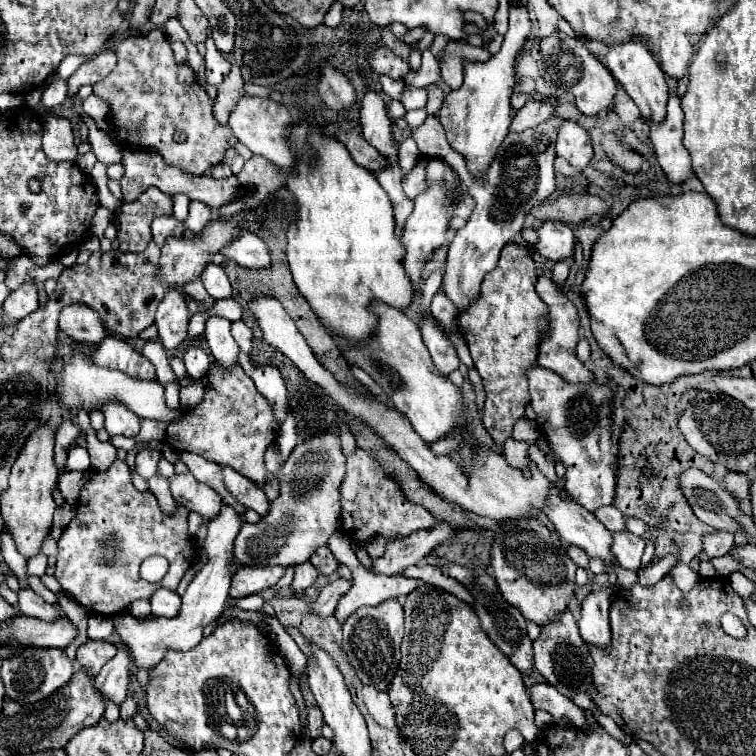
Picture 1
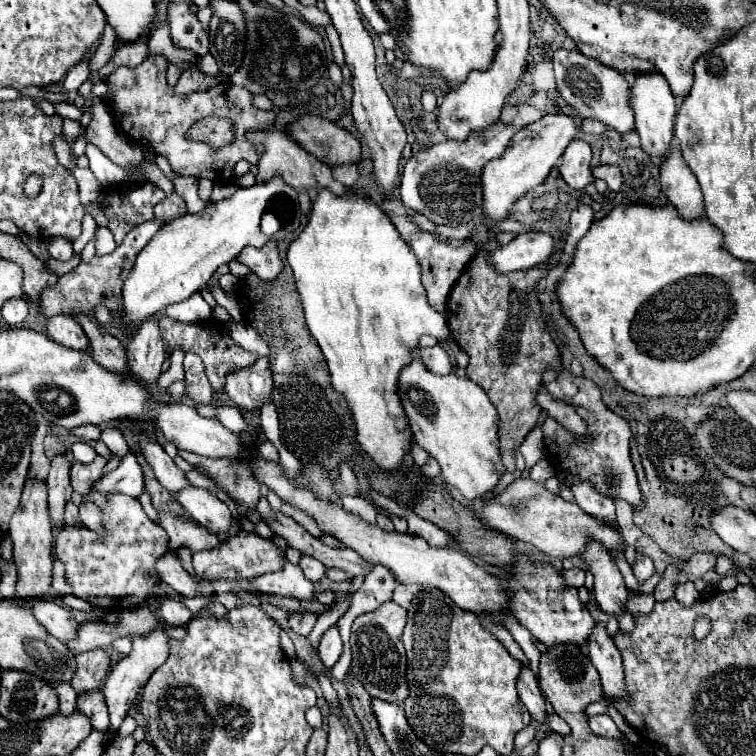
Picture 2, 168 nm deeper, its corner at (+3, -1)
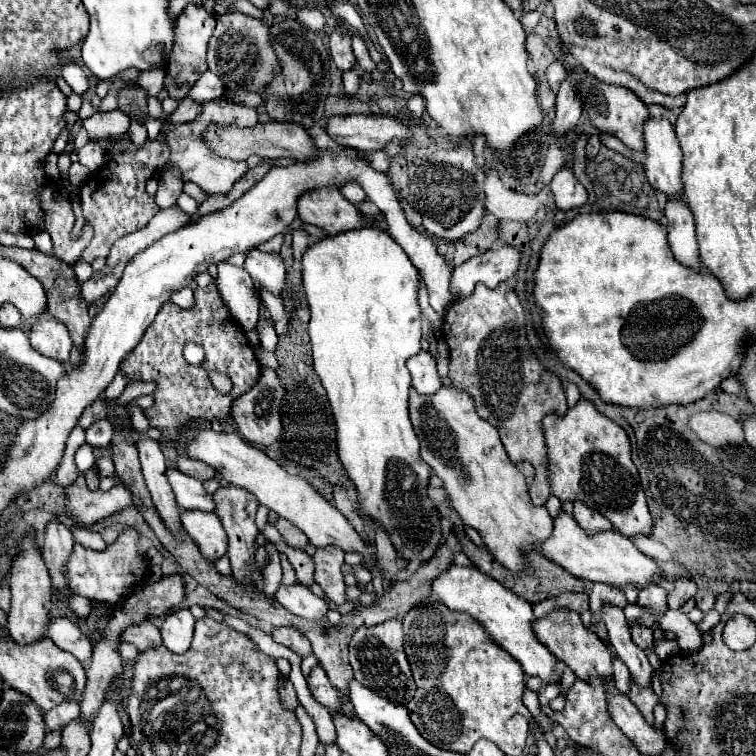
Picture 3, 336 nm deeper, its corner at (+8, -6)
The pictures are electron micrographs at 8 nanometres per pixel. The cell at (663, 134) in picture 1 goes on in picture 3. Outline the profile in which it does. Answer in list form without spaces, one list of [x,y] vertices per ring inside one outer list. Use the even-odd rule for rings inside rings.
[[[683,199],[667,201],[665,227],[667,227],[667,239],[673,257],[681,265],[693,271],[701,271],[701,259],[699,259],[697,237],[695,237],[695,219]]]

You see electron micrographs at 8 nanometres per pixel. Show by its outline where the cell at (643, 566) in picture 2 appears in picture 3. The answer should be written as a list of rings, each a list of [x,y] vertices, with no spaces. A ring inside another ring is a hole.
[[[645,587],[645,591],[639,591],[639,605],[653,615],[665,611],[667,607],[665,599],[667,599],[667,591],[663,587]]]

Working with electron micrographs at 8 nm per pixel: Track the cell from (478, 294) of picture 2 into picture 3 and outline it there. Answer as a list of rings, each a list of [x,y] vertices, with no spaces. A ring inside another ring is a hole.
[[[501,283],[495,289],[477,285],[469,299],[453,301],[443,319],[443,339],[449,345],[449,373],[455,389],[467,391],[481,419],[497,427],[513,463],[529,461],[535,467],[533,505],[545,505],[551,495],[547,477],[547,445],[541,421],[545,415],[565,415],[567,401],[561,381],[545,371],[533,353],[525,351],[525,315],[515,291]]]

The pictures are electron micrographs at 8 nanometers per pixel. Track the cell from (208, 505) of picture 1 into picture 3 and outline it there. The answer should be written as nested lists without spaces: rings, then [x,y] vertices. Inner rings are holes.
[[[181,511],[181,523],[209,563],[215,563],[227,553],[227,535],[215,513]]]

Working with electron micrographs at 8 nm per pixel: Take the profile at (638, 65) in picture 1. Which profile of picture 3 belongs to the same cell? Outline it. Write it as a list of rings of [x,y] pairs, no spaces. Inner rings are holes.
[[[651,117],[645,123],[645,155],[649,185],[667,199],[683,199],[683,151],[667,119]]]

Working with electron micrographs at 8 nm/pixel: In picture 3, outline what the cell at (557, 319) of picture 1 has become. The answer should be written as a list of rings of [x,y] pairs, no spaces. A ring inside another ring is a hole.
[[[581,399],[573,409],[567,411],[565,417],[549,415],[543,421],[545,441],[549,449],[549,479],[551,479],[551,493],[559,497],[561,503],[565,501],[581,501],[587,507],[599,511],[603,517],[611,521],[615,531],[625,537],[635,535],[649,535],[653,527],[653,519],[649,515],[647,499],[643,487],[639,487],[639,473],[631,461],[631,443],[627,433],[611,419],[601,415],[593,403]]]

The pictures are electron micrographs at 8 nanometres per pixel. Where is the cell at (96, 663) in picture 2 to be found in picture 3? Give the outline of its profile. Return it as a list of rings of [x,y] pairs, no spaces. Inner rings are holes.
[[[61,703],[61,707],[55,707],[53,711],[47,711],[43,715],[47,733],[51,733],[51,731],[63,731],[63,727],[69,721],[77,719],[77,711],[79,711],[79,703]]]

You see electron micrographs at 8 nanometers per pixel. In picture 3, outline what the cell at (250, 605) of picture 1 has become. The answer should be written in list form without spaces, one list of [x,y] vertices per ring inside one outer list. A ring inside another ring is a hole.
[[[147,619],[145,623],[137,623],[137,625],[129,627],[129,629],[125,629],[123,641],[125,643],[133,643],[139,651],[145,651],[145,649],[151,649],[151,647],[161,645],[161,633]]]

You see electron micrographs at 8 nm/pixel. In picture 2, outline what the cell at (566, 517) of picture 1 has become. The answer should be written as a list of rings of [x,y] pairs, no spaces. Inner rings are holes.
[[[590,540],[582,550],[580,558],[594,574],[594,596],[598,606],[608,614],[620,614],[630,592],[612,554],[606,552],[606,546],[602,546],[602,542]]]

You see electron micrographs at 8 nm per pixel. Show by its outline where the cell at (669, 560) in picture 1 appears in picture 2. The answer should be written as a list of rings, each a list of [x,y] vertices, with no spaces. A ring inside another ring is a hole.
[[[630,590],[630,598],[626,600],[626,610],[634,616],[650,612],[654,608],[654,596],[652,594],[642,594],[642,592],[632,592]]]

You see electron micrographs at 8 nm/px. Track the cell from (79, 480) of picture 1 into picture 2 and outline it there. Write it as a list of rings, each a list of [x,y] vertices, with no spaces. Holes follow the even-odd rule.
[[[98,456],[92,464],[72,462],[70,476],[72,476],[72,488],[74,488],[74,492],[86,496],[94,488],[94,482],[102,476],[106,464],[108,464],[108,458],[104,458],[104,456]]]

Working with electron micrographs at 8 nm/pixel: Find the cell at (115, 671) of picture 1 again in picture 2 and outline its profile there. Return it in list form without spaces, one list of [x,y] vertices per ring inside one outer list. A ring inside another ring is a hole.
[[[102,686],[98,690],[90,690],[88,694],[80,694],[76,700],[76,708],[90,716],[92,726],[96,730],[106,730],[110,726],[110,716],[108,716],[104,694],[102,694]]]

